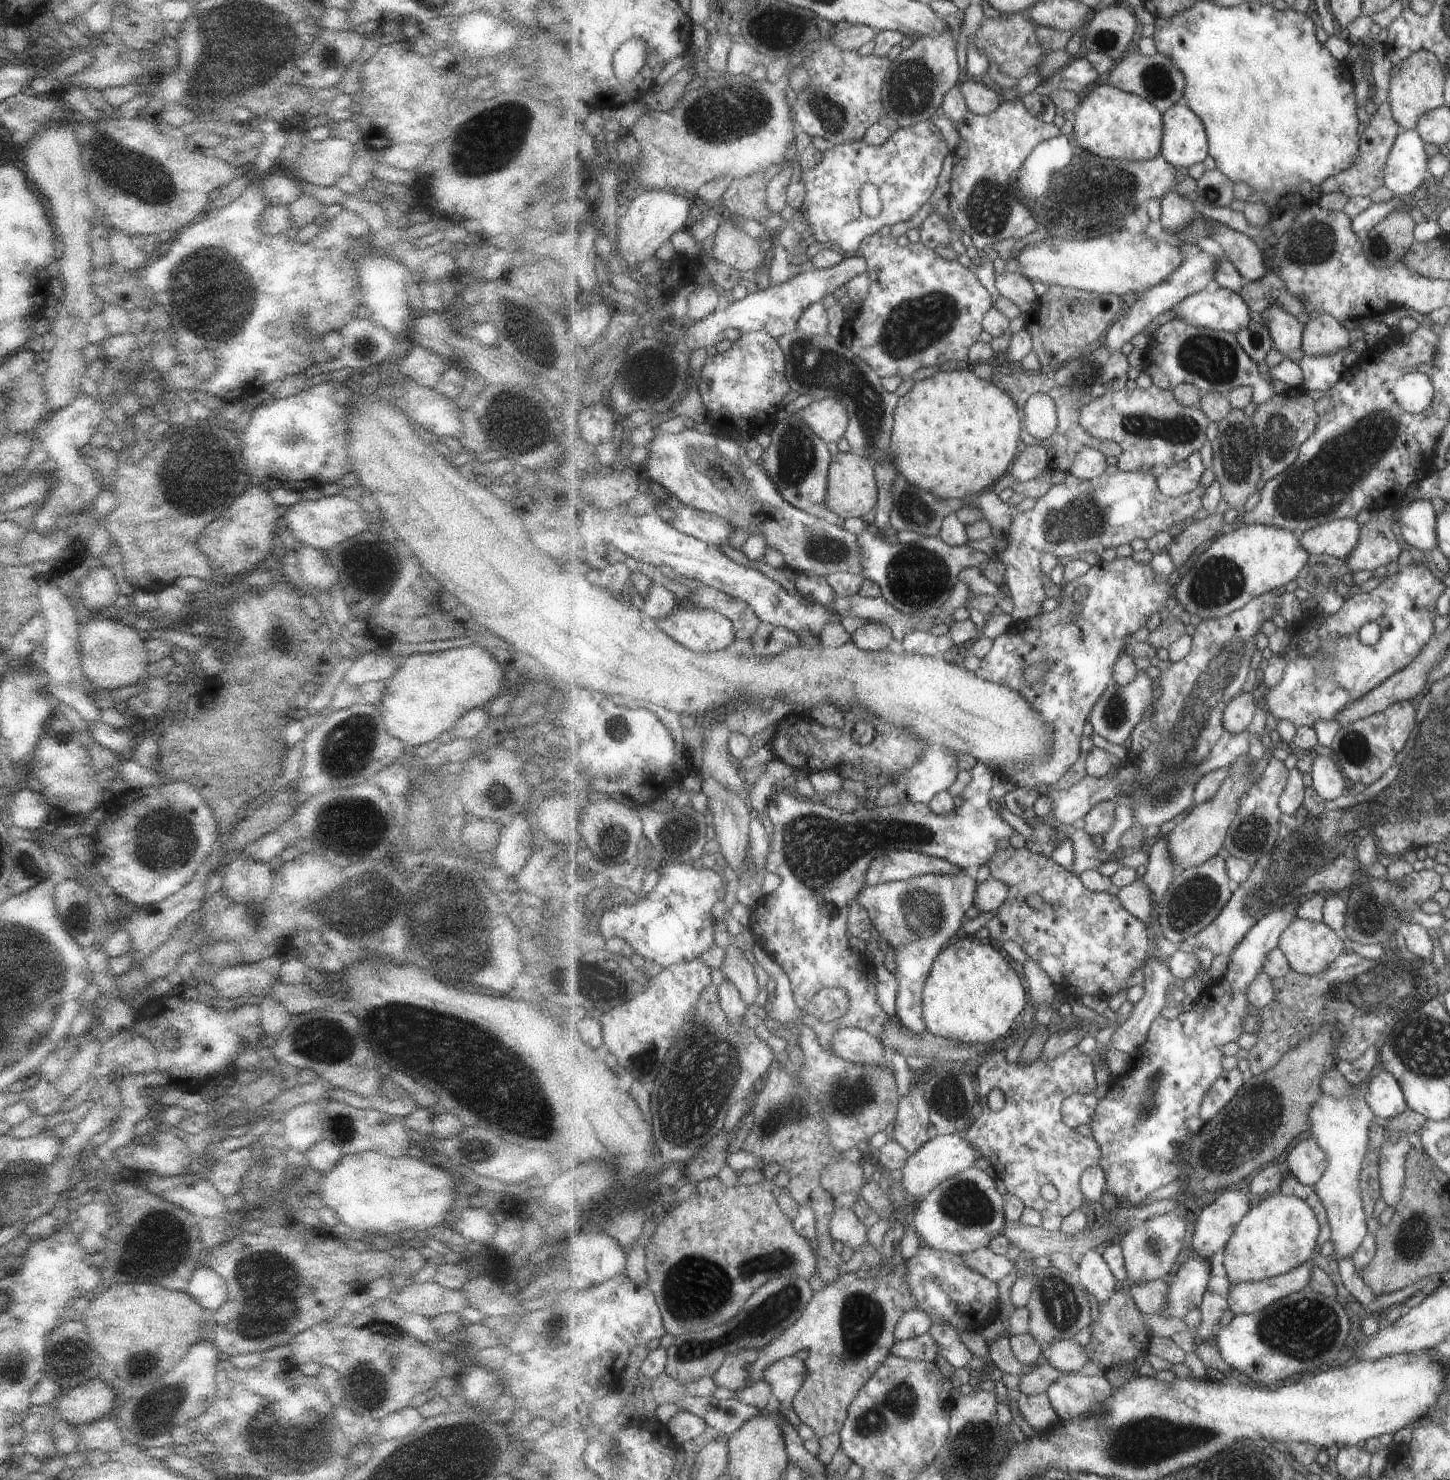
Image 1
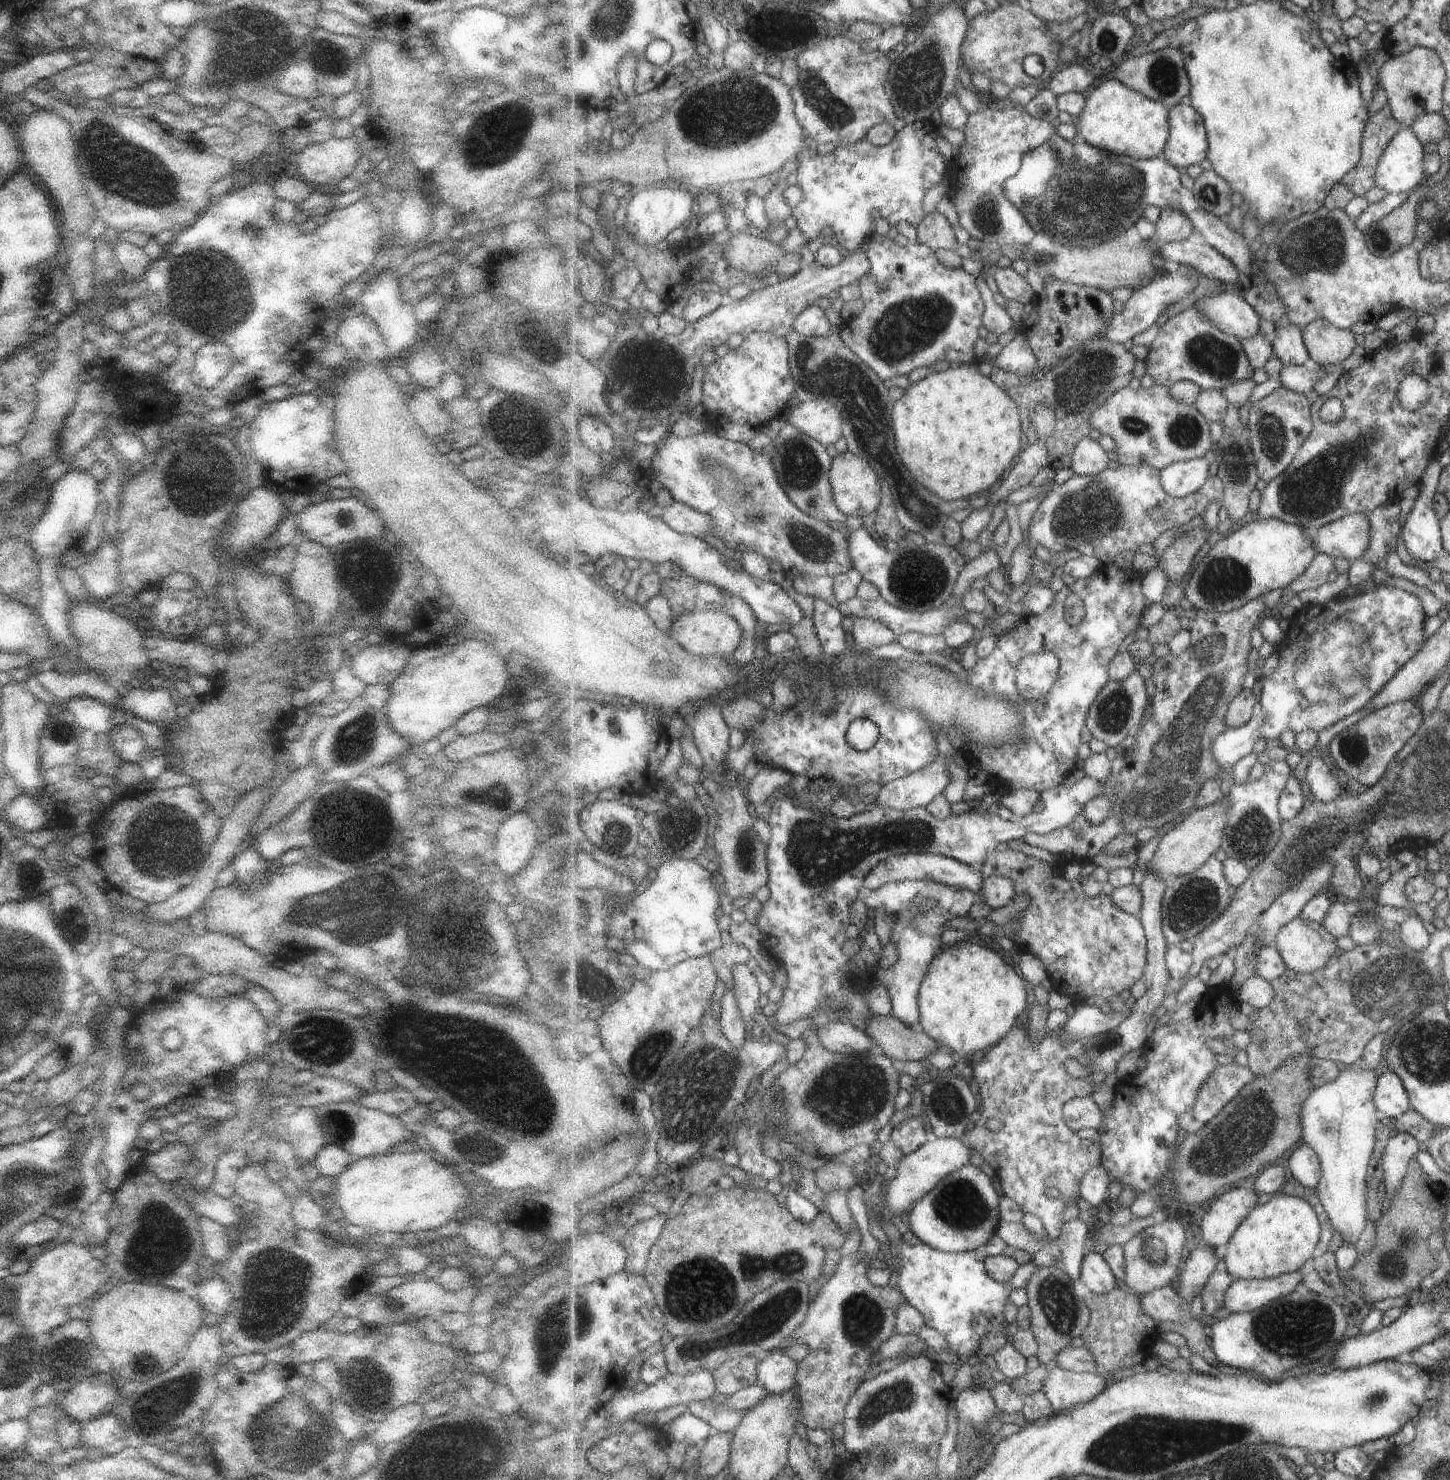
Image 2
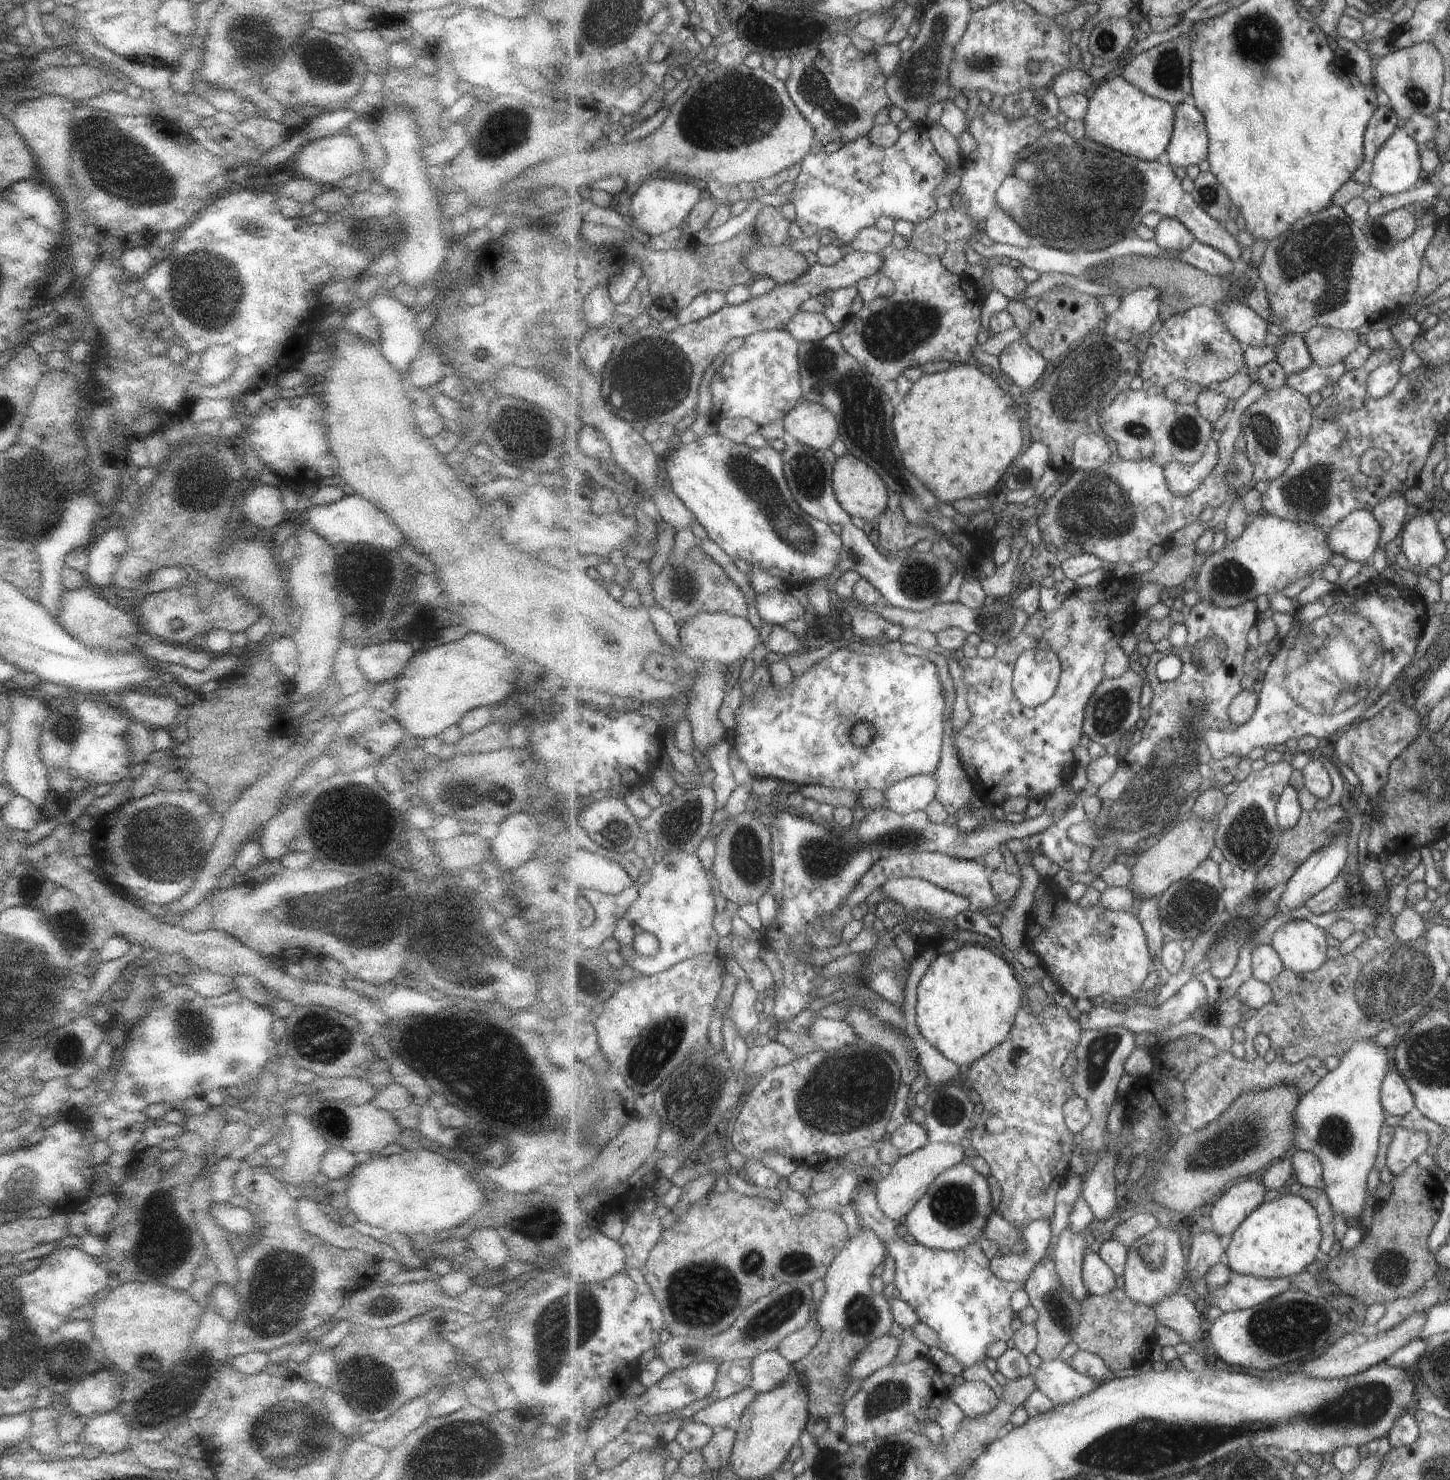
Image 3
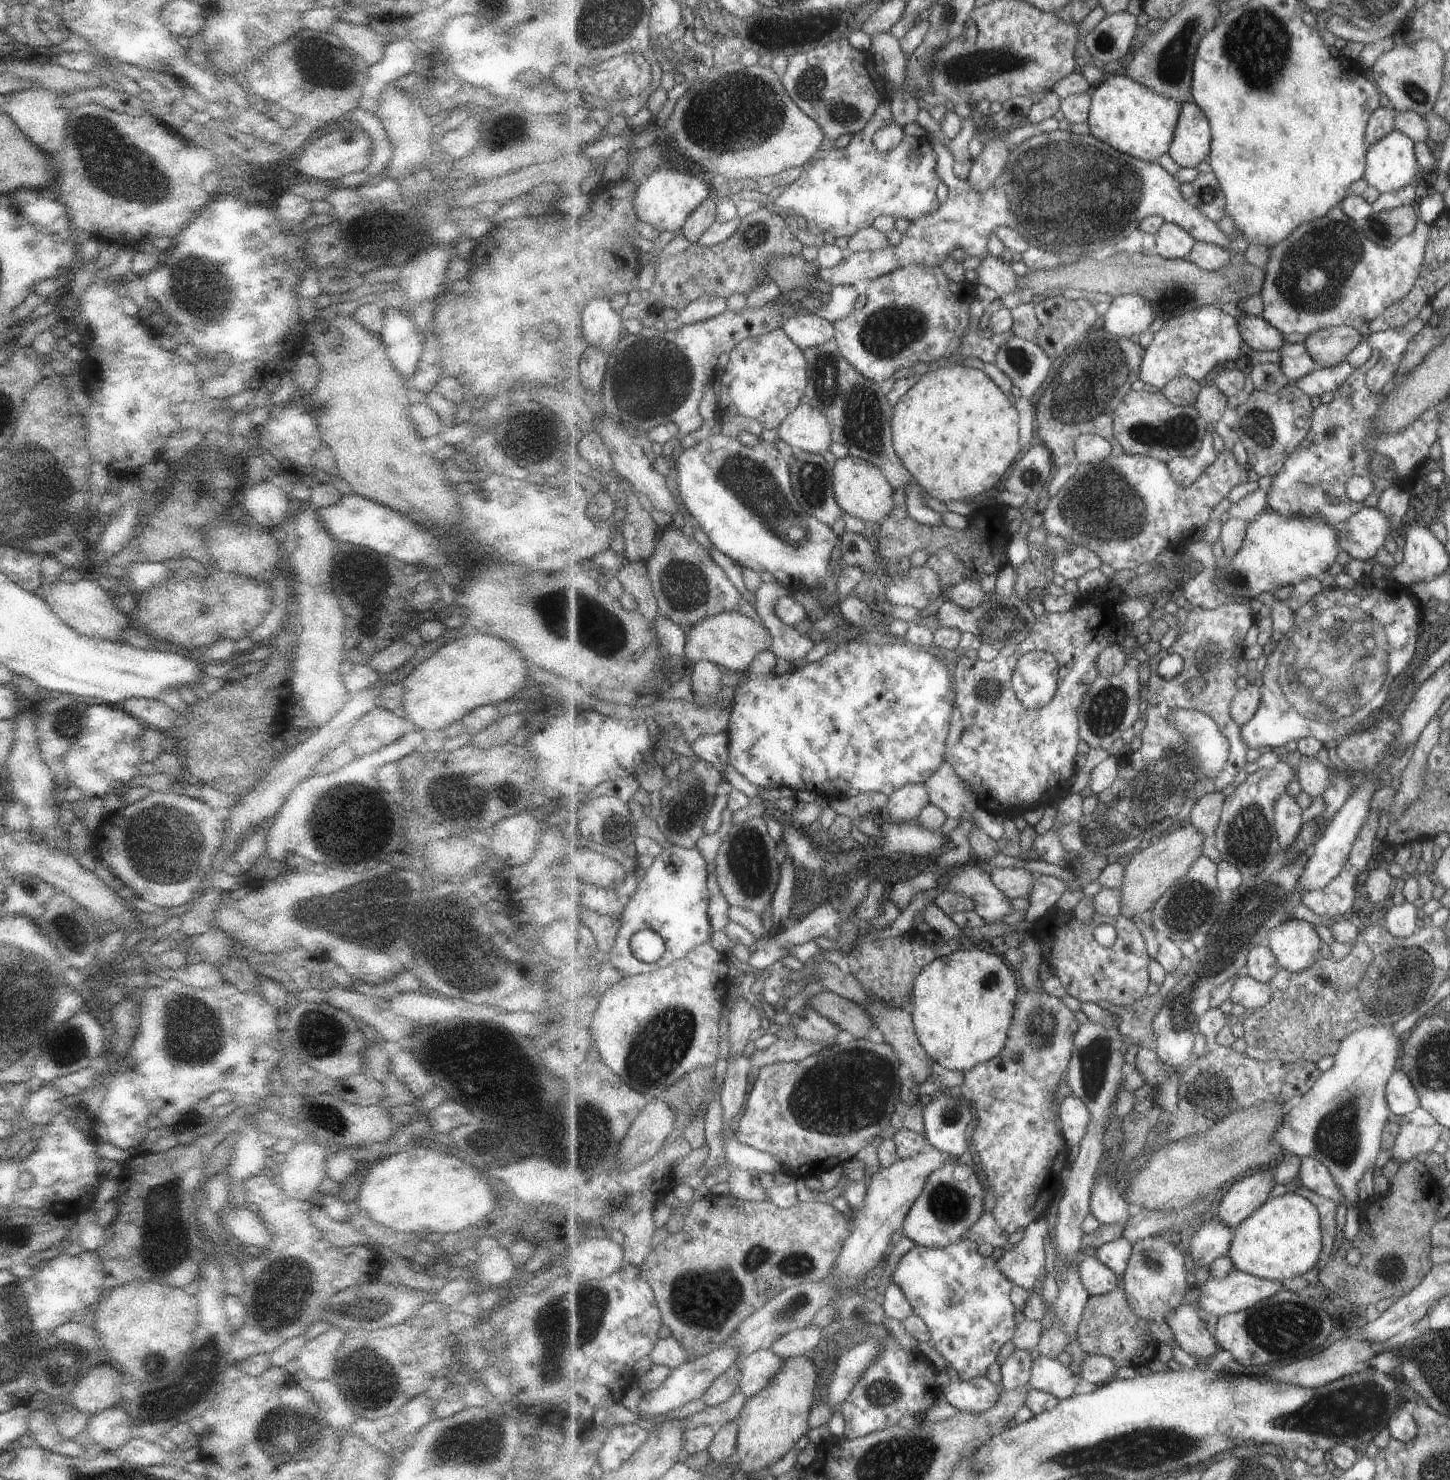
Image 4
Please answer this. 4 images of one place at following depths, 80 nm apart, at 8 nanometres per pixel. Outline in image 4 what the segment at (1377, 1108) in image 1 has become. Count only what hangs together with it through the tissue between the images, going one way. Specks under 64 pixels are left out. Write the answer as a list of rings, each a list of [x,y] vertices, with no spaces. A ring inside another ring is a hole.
[[[1401,1069],[1395,1071],[1392,1078],[1389,1079],[1386,1099],[1393,1116],[1407,1116],[1420,1106],[1420,1096],[1416,1085],[1412,1083],[1407,1073]]]

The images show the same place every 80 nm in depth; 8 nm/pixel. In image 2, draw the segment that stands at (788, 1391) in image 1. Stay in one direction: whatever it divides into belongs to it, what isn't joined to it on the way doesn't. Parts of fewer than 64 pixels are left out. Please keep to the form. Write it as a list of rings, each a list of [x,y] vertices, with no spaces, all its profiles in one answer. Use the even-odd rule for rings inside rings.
[[[781,1351],[762,1355],[758,1366],[759,1383],[765,1385],[773,1395],[797,1390],[799,1362]]]

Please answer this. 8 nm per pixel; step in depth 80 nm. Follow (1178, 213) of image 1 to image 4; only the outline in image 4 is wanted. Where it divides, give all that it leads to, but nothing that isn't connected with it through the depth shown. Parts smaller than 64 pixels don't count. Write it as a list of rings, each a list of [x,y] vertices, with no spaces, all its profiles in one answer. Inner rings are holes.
[[[1167,221],[1160,231],[1156,232],[1155,239],[1156,243],[1150,253],[1166,259],[1187,259],[1187,255],[1197,242],[1184,228]]]

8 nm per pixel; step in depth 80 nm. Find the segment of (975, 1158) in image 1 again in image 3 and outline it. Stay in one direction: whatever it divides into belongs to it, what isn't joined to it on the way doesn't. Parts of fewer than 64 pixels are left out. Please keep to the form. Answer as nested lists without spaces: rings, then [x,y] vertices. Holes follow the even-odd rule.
[[[931,1142],[911,1154],[902,1156],[891,1166],[889,1174],[877,1184],[876,1197],[881,1210],[895,1222],[905,1218],[912,1208],[924,1198],[932,1187],[933,1181],[942,1172],[963,1163],[963,1160],[965,1160],[965,1150],[961,1145]]]

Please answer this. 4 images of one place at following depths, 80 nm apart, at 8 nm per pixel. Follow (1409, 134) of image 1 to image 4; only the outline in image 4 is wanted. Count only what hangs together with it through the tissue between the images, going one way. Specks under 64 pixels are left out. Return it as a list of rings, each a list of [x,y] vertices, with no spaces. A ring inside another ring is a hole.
[[[1396,128],[1369,148],[1364,174],[1369,186],[1388,193],[1415,183],[1421,172],[1416,143]]]

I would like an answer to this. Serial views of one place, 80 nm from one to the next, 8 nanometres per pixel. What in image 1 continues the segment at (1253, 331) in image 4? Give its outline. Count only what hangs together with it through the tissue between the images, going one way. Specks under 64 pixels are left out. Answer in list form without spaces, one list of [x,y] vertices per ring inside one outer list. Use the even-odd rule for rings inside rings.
[[[1214,285],[1174,306],[1174,316],[1197,327],[1236,332],[1251,320],[1249,305],[1235,291]]]

